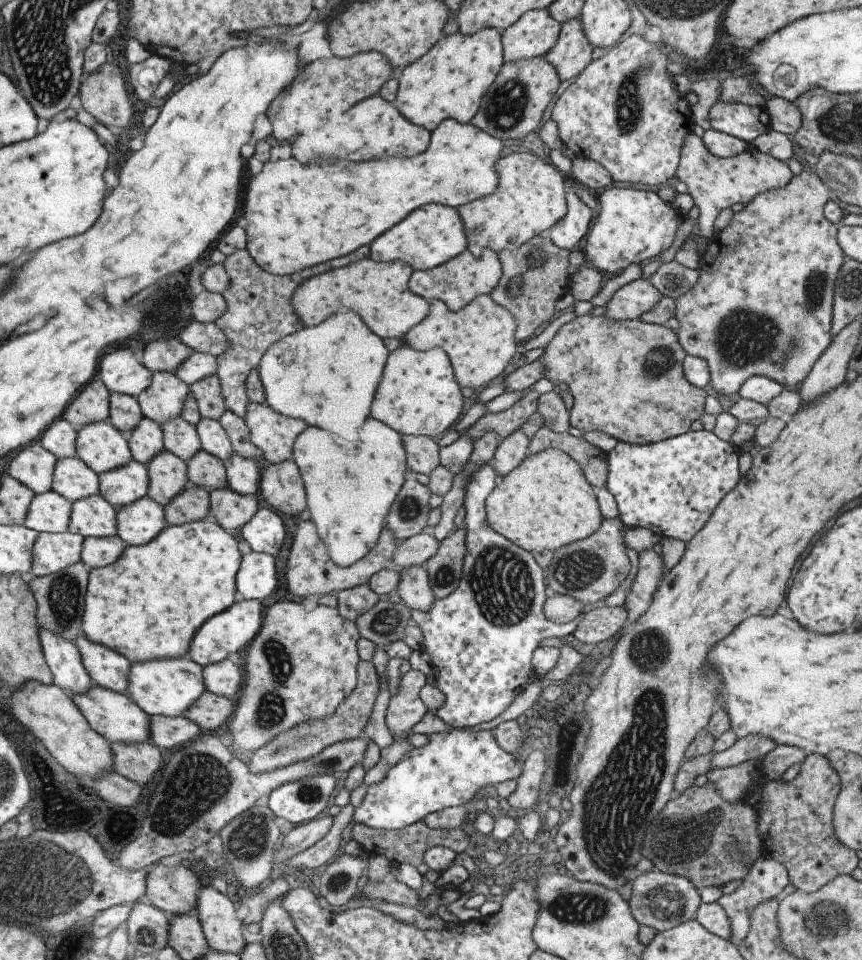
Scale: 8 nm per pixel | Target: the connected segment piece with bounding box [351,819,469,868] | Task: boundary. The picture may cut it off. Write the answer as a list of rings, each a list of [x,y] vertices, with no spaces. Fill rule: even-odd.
[[[423,819],[415,821],[413,824],[404,826],[397,831],[380,831],[371,827],[366,827],[361,823],[353,823],[352,836],[358,844],[369,842],[376,850],[385,856],[393,866],[399,864],[410,864],[417,868],[422,862],[424,852],[431,847],[447,847],[457,853],[463,852],[468,846],[468,836],[460,829],[432,829],[429,828]]]

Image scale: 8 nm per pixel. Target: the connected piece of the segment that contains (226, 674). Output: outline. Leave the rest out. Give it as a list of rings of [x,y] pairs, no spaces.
[[[221,659],[201,667],[201,680],[205,691],[233,700],[237,696],[241,682],[239,668],[228,659]]]

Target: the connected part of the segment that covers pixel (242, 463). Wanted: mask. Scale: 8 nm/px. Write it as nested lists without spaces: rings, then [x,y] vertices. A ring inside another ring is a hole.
[[[231,453],[224,460],[226,484],[237,494],[254,494],[258,487],[261,466],[253,459],[244,459],[237,453]]]

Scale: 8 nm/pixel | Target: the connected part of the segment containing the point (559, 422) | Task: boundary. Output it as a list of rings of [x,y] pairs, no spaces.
[[[549,391],[537,397],[536,411],[541,415],[543,426],[553,433],[567,433],[570,426],[568,412],[563,407],[560,394]]]

